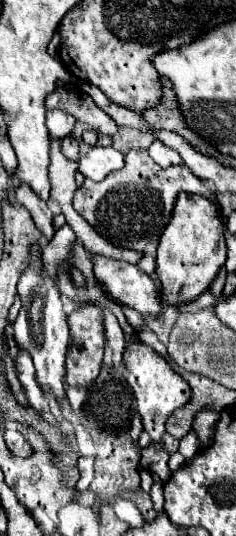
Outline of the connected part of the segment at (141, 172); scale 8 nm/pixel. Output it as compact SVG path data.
M129 150L125 154L125 166L111 172L103 182L85 180L73 196L73 208L109 242L143 252L147 244L157 242L161 232L171 220L171 212L179 192L201 194L215 202L215 192L199 178L195 178L183 164L171 168L159 168L147 154L147 150Z

